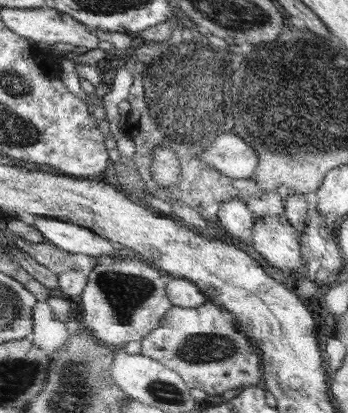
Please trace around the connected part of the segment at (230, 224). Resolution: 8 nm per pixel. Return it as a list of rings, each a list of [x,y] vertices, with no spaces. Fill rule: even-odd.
[[[240,199],[222,201],[218,216],[226,231],[235,238],[240,238],[240,234],[244,230],[253,232],[254,225],[258,220],[256,213]]]

